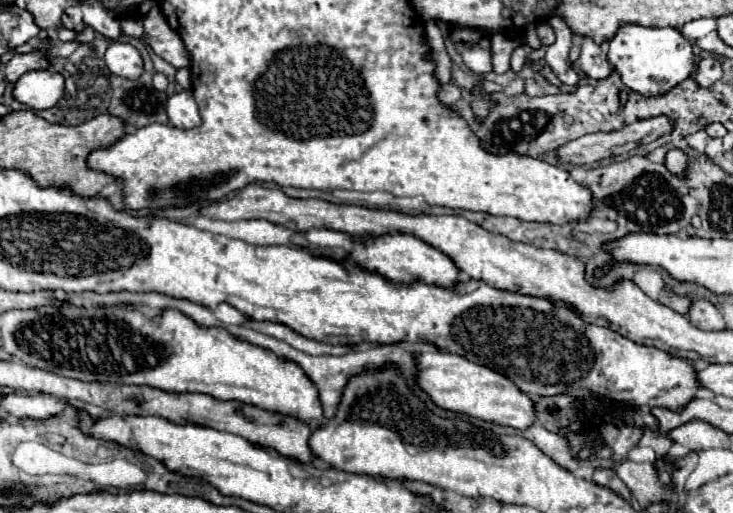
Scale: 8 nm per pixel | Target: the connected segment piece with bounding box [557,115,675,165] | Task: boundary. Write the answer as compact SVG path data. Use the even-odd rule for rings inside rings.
M659 115L659 117L649 117L649 119L639 119L619 131L611 131L611 133L591 133L591 135L583 135L571 143L565 143L557 155L561 161L569 161L573 165L593 165L599 161L599 155L607 155L607 157L613 157L613 155L621 155L621 153L627 153L631 149L635 149L637 145L643 145L643 143L651 143L655 139L659 139L661 135L667 135L671 133L675 127L675 121L667 115Z

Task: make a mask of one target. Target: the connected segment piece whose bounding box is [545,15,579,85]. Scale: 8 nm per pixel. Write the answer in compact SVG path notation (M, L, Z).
M553 15L549 19L549 23L551 23L557 39L555 39L553 45L547 47L545 54L546 65L549 65L555 71L555 75L561 79L561 83L577 85L579 83L579 75L573 71L573 67L569 63L569 49L571 49L573 33L571 33L569 25L557 15Z

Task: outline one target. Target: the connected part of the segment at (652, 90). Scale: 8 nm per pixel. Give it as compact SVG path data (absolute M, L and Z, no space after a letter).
M627 23L611 39L609 63L621 75L621 81L643 97L669 93L695 71L693 45L675 27L643 27Z

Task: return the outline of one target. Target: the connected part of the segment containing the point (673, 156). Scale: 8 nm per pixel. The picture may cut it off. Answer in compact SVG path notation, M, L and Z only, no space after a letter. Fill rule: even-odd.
M671 149L665 157L665 165L671 173L683 173L683 169L687 167L687 155L683 155L679 149Z

